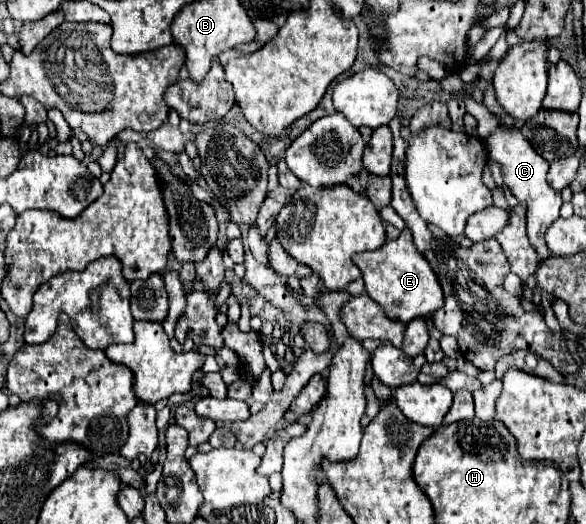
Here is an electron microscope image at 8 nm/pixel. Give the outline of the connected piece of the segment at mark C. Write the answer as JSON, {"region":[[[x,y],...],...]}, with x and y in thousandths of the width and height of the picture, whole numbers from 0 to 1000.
{"region":[[[836,170],[826,174],[826,200],[846,216],[850,223],[857,223],[857,235],[853,242],[829,265],[829,284],[833,284],[833,296],[836,303],[850,307],[857,315],[857,326],[860,326],[860,349],[870,357],[870,365],[877,368],[877,376],[884,384],[898,384],[901,391],[901,456],[904,456],[904,468],[911,471],[911,479],[918,483],[918,494],[922,498],[932,498],[939,494],[939,475],[932,471],[932,460],[928,460],[928,441],[952,418],[956,410],[956,391],[959,391],[959,380],[956,380],[956,368],[945,365],[935,345],[932,345],[932,330],[935,330],[935,311],[908,284],[908,277],[891,261],[887,254],[887,242],[877,235],[877,227],[870,227],[860,208],[846,197],[846,181]]]}

